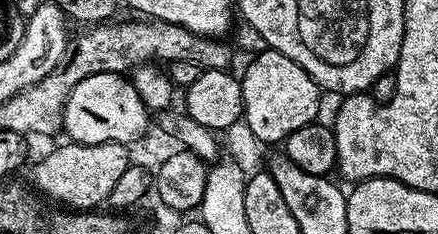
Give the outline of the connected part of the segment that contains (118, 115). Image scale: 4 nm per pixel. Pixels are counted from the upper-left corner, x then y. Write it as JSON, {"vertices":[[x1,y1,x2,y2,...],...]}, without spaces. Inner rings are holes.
{"vertices":[[94,73,86,81,78,81,64,106,63,130,74,143,122,143,132,144,150,127,150,112,136,91,131,78,123,74]]}

